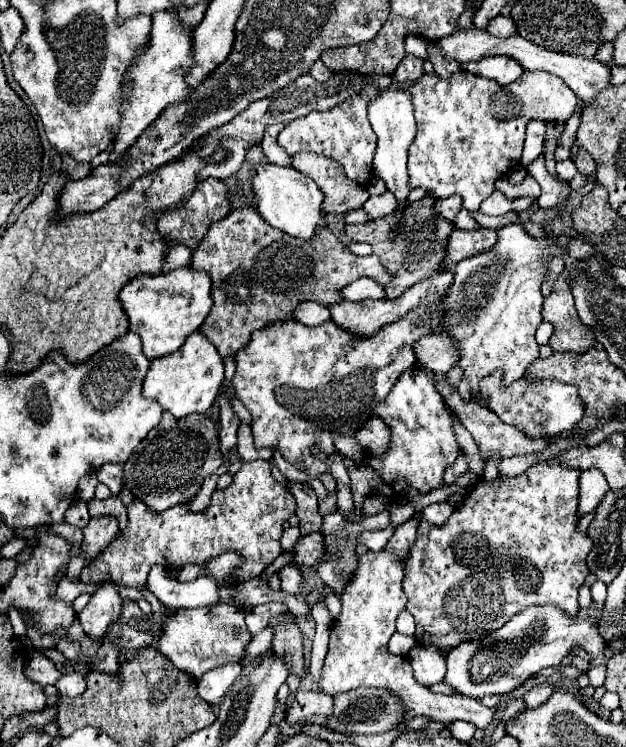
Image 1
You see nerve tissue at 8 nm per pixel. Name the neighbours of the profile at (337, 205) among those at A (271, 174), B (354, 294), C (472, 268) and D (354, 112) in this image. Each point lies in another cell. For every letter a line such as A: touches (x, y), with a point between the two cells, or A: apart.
A: touches (314, 182)
B: apart
C: apart
D: touches (331, 159)

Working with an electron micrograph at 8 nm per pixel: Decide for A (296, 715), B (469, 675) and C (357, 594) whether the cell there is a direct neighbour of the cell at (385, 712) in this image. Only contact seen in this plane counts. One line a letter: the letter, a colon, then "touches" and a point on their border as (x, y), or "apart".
A: touches (330, 713)
B: apart
C: touches (378, 688)

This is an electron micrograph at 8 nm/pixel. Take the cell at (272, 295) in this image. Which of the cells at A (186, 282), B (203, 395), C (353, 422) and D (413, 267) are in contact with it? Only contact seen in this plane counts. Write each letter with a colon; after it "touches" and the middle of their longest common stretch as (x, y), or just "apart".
A: touches (210, 291)
B: touches (211, 343)
C: touches (260, 329)
D: touches (383, 267)

